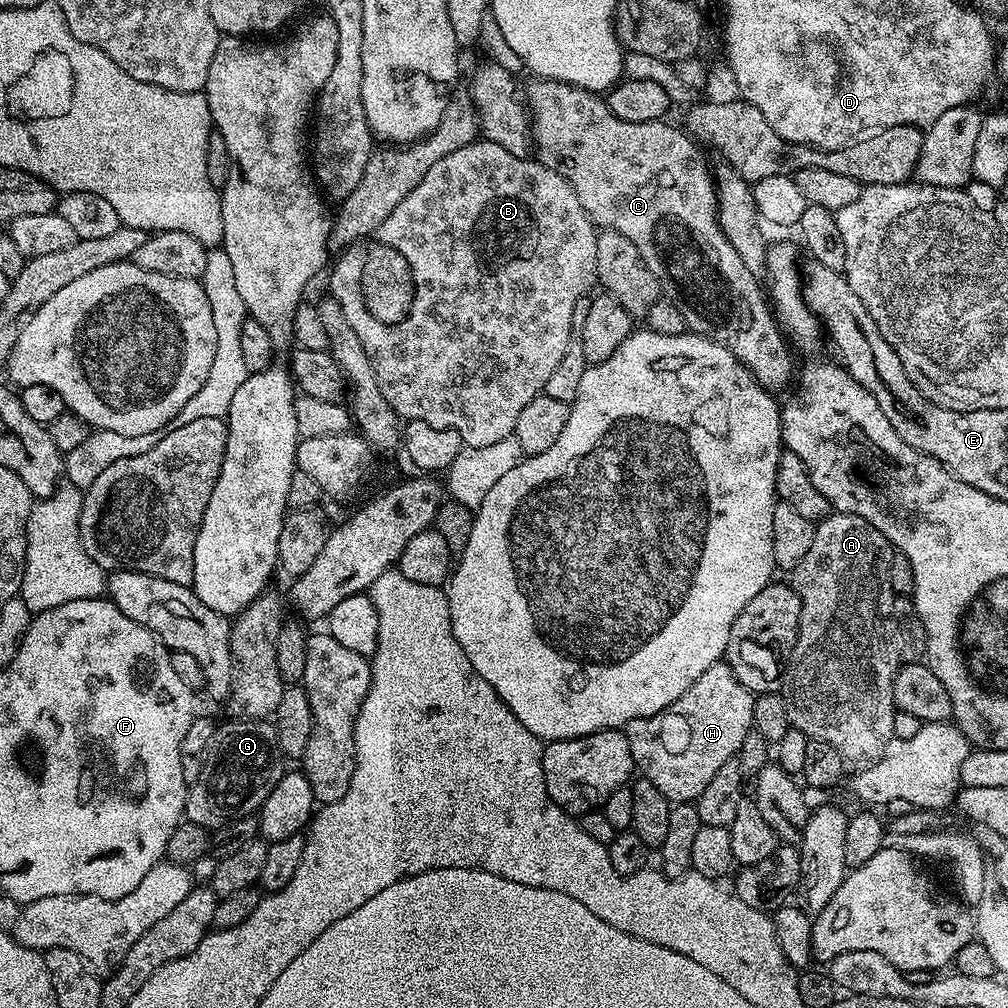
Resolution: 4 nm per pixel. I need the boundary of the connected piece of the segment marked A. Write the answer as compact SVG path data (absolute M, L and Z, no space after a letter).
M848 512L829 514L826 519L816 524L814 543L810 545L810 551L806 554L806 558L802 558L802 562L798 562L798 566L790 577L802 602L802 614L795 641L790 649L788 667L784 673L782 685L789 725L798 729L802 734L806 734L809 740L826 741L830 746L834 746L834 750L838 750L838 754L844 756L845 761L857 760L857 765L860 766L867 766L879 758L886 750L888 743L894 738L892 731L894 730L894 714L897 712L894 702L894 678L902 661L898 650L898 626L894 622L894 593L890 586L890 558L893 551L891 542L874 526L870 526L870 522L866 522L866 518L851 516Z

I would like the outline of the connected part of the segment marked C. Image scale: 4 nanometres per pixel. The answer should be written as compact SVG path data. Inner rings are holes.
M539 78L533 79L531 82L533 84L526 88L526 103L532 122L534 152L540 163L546 165L550 170L562 174L562 178L566 178L566 182L570 182L574 194L578 194L578 202L582 202L582 210L586 210L586 214L591 218L593 224L609 232L622 234L626 238L630 238L630 242L634 242L634 246L638 250L642 262L650 270L650 274L654 274L654 278L660 280L661 293L667 299L672 300L674 306L678 306L678 310L682 310L682 318L686 318L688 328L691 331L695 332L697 336L705 336L722 346L726 346L726 350L730 350L730 354L734 354L748 367L752 377L765 390L773 394L780 394L780 391L792 380L792 356L788 353L790 346L785 335L780 331L773 311L770 309L770 302L765 291L763 294L760 290L760 284L756 281L759 280L757 273L751 272L746 266L746 262L742 262L738 250L734 250L734 246L730 246L726 234L720 229L718 193L716 191L714 172L710 164L708 168L707 158L700 153L702 151L701 145L693 140L683 127L677 126L675 128L674 125L668 124L669 122L664 120L622 122L622 118L618 118L618 114L614 114L610 110L608 101L603 95L587 92L585 88L579 88L573 84L558 82L557 80L541 80Z

